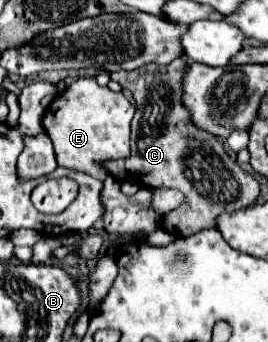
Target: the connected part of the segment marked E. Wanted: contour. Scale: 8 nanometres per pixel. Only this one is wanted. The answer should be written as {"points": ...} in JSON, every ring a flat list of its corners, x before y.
{"points":[[81,77,73,81,65,93,55,97,43,119,45,133,55,145,57,163,87,173,95,179,105,179,107,171,99,165,101,161,129,157,133,113,135,107,125,99,123,93,113,93,109,87,97,85,93,77]]}

